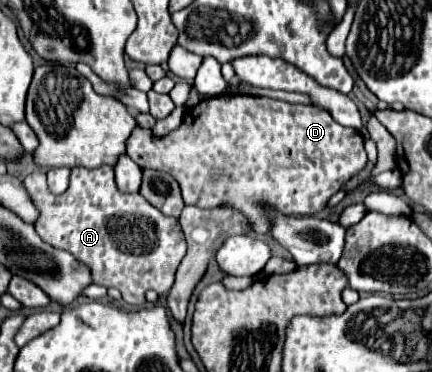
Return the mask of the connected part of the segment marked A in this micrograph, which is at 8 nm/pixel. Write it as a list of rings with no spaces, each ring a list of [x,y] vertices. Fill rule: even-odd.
[[[99,166],[93,170],[73,168],[69,186],[59,196],[49,192],[45,178],[35,178],[27,182],[27,190],[41,212],[39,222],[35,224],[37,234],[51,246],[59,250],[67,250],[77,260],[85,262],[91,268],[95,284],[105,288],[117,288],[123,294],[123,300],[131,306],[143,306],[147,290],[155,290],[157,294],[165,294],[171,290],[175,282],[177,266],[183,260],[183,254],[187,254],[187,244],[179,220],[161,214],[139,192],[133,194],[121,192],[113,178],[113,166]]]

